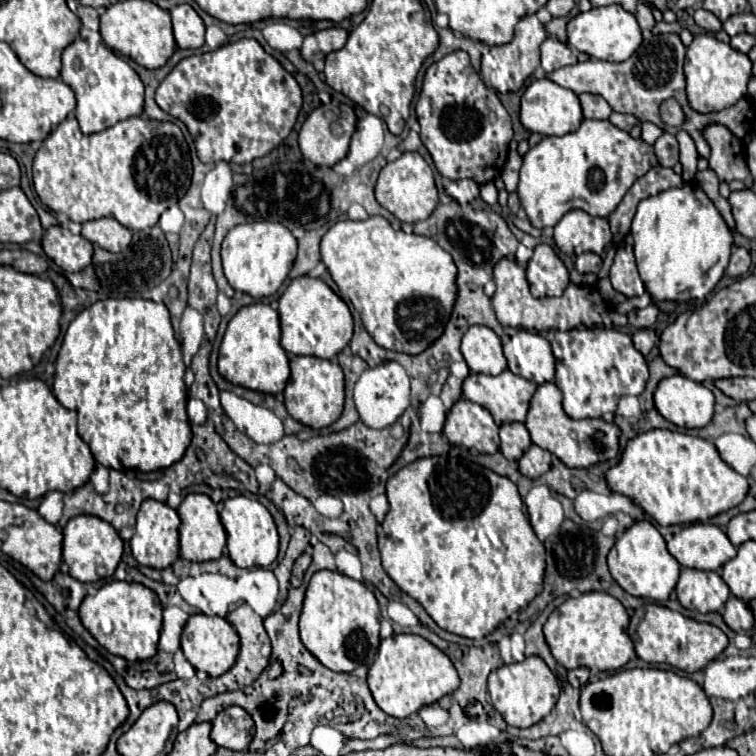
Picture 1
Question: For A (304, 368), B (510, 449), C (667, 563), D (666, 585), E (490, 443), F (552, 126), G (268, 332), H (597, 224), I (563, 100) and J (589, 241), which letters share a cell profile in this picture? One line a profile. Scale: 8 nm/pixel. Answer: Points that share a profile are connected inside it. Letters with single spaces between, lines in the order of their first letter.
A
B
C D
E
F I
G
H J

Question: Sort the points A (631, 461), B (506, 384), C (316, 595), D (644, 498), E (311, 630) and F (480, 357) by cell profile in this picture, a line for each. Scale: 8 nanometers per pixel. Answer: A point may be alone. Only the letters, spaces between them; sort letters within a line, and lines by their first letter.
A D
B
C E
F

